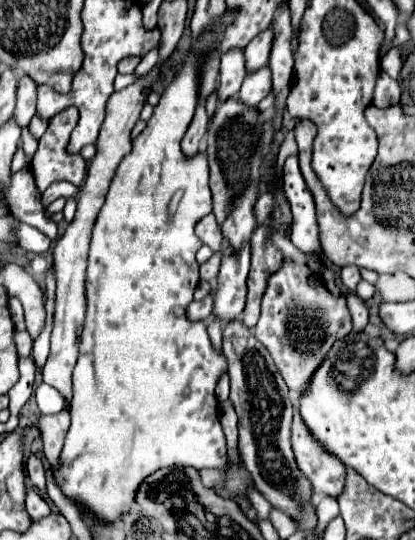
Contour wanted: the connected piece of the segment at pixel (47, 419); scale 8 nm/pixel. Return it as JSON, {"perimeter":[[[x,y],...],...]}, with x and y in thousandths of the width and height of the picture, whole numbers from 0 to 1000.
{"perimeter":[[[147,761],[133,769],[94,769],[89,783],[99,809],[104,809],[104,839],[128,869],[142,869],[142,843],[152,831],[152,813],[166,794],[166,765]]]}

